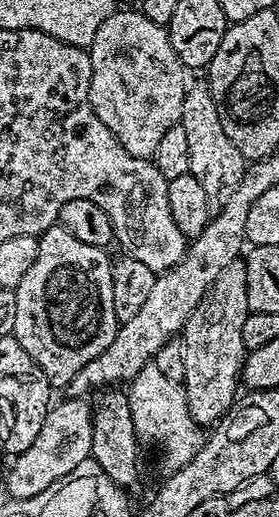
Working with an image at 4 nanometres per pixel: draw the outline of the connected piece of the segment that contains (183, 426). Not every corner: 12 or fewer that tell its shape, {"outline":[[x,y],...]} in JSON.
{"outline":[[151,362],[129,381],[134,428],[172,473],[204,432],[185,387]]}

